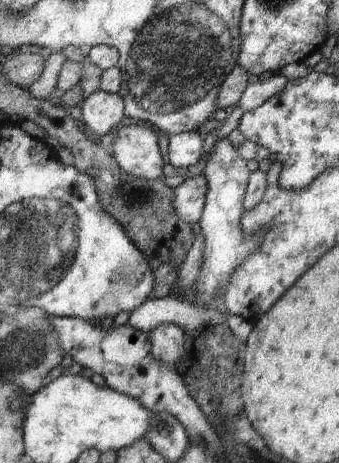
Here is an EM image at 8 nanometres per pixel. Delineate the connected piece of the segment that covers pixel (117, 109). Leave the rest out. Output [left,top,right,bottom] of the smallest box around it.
[81,89,126,139]

